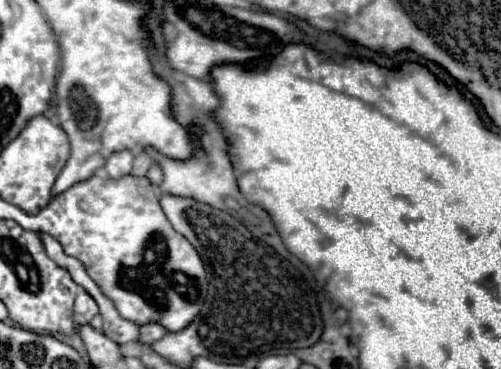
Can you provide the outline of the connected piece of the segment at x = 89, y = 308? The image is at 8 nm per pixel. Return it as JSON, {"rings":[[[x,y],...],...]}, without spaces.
{"rings":[[[81,291],[75,299],[75,305],[73,305],[73,321],[77,327],[83,327],[87,325],[95,315],[97,315],[97,303],[85,293]]]}

